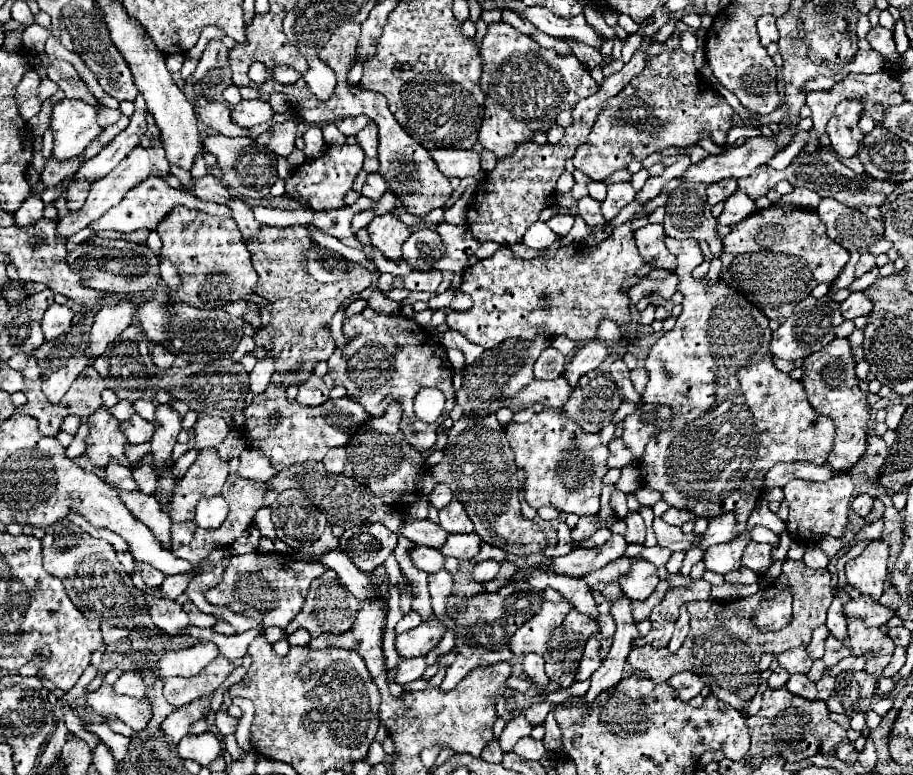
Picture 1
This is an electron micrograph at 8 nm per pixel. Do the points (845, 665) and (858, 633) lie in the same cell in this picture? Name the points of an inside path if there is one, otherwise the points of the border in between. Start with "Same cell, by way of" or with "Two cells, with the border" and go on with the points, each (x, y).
Two cells, with the border (850, 654), (855, 657), (869, 655), (870, 658), (868, 662), (864, 664), (864, 670)

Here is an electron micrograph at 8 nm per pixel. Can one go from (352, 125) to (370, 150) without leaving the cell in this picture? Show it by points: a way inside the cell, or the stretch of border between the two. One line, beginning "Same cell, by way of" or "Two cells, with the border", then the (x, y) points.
Two cells, with the border (357, 136), (357, 133), (359, 133), (361, 129), (366, 128), (367, 123), (369, 123), (370, 120)

